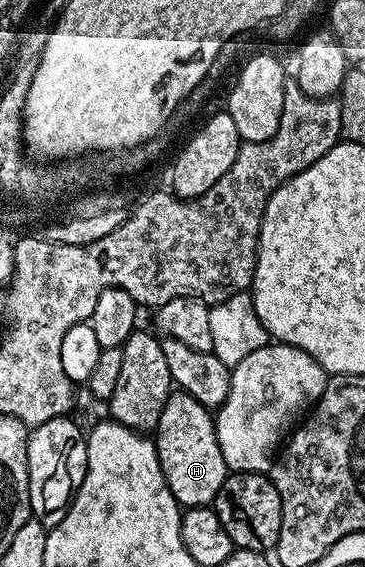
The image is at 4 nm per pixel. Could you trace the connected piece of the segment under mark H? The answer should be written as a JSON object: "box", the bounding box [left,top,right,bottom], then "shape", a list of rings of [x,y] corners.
{"box":[153,391,229,507],"shape":[[[173,391],[165,403],[165,411],[161,411],[159,425],[153,431],[155,450],[161,463],[161,471],[167,480],[169,491],[173,491],[175,500],[183,507],[207,507],[215,500],[215,496],[221,491],[229,470],[225,459],[221,455],[221,447],[217,443],[215,434],[215,418],[193,395],[182,391]]]}

